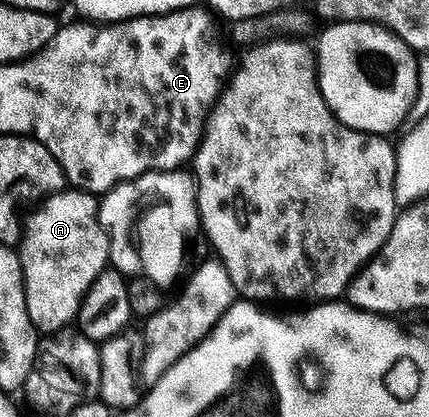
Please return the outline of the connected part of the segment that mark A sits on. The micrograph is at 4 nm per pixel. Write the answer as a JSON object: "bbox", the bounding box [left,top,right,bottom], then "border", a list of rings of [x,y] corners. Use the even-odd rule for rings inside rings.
{"bbox":[18,190,110,334],"border":[[[65,190],[63,192],[53,192],[51,196],[44,197],[35,205],[36,208],[32,213],[27,213],[26,219],[22,224],[22,235],[18,245],[20,253],[20,261],[22,262],[22,270],[24,271],[24,293],[26,294],[26,310],[30,314],[30,322],[35,326],[37,333],[47,334],[50,332],[58,332],[61,328],[67,328],[79,317],[80,303],[84,301],[86,290],[90,290],[90,286],[94,282],[94,278],[98,278],[98,274],[102,274],[102,270],[109,267],[110,257],[108,254],[108,233],[105,232],[100,225],[100,205],[97,197],[91,192],[82,192],[79,190]]]}

